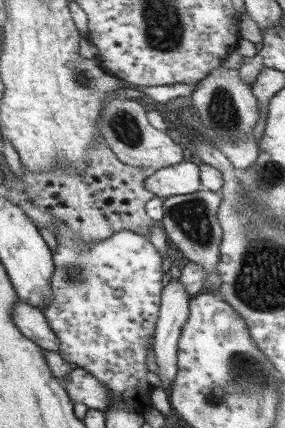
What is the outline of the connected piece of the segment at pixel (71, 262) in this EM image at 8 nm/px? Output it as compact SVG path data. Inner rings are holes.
M59 225L56 251L52 251L55 270L51 278L51 302L42 313L47 318L53 333L59 338L58 353L61 357L79 368L91 372L98 380L105 384L110 391L108 409L130 409L131 411L146 411L152 407L150 394L154 387L143 387L147 381L147 353L153 345L155 323L158 323L159 305L162 305L161 291L163 289L163 259L153 243L133 231L119 231L105 241L91 243L82 250L77 241L72 240L69 227Z

